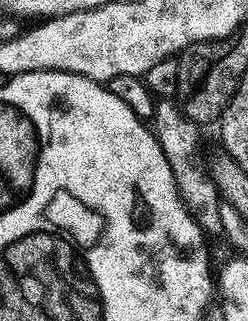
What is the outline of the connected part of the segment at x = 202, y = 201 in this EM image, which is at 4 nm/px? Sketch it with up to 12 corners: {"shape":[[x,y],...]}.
{"shape":[[175,99],[150,127],[205,237],[223,237],[222,203],[202,167],[201,129]]}

